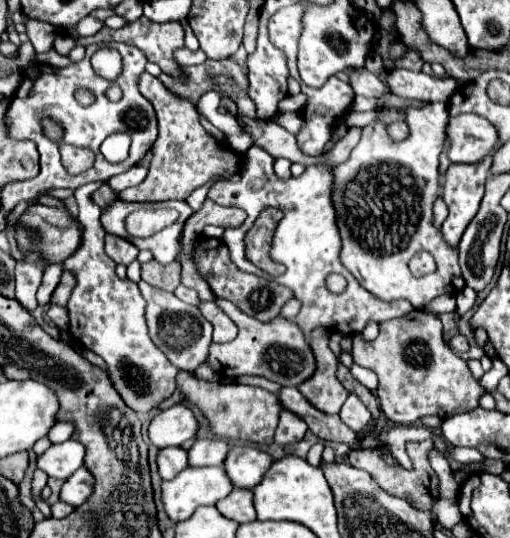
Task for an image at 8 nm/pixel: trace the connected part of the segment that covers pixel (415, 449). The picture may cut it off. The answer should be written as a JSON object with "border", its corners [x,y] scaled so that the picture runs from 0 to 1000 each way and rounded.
{"border":[[[831,818],[831,822],[804,822],[800,825],[800,848],[808,855],[808,874],[788,870],[784,862],[765,866],[753,859],[753,844],[765,844],[765,836],[757,829],[737,829],[737,833],[706,833],[706,836],[690,836],[682,844],[682,855],[694,870],[718,874],[741,900],[749,911],[757,911],[765,922],[780,922],[780,926],[796,926],[812,944],[839,952],[863,926],[859,914],[859,885],[851,881],[851,874],[843,870],[839,859],[839,836],[847,833],[847,818]]]}

